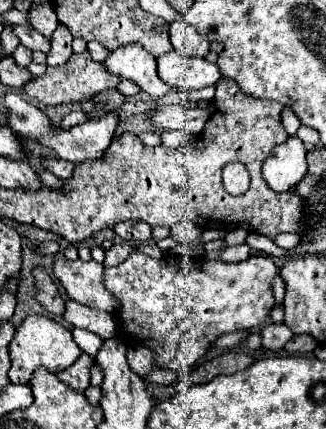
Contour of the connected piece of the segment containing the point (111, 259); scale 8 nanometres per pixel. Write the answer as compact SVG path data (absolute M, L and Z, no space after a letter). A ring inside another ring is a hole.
M119 242L119 244L113 244L109 250L107 250L107 256L105 256L105 262L103 266L117 266L121 262L127 260L127 256L135 250L133 242Z

